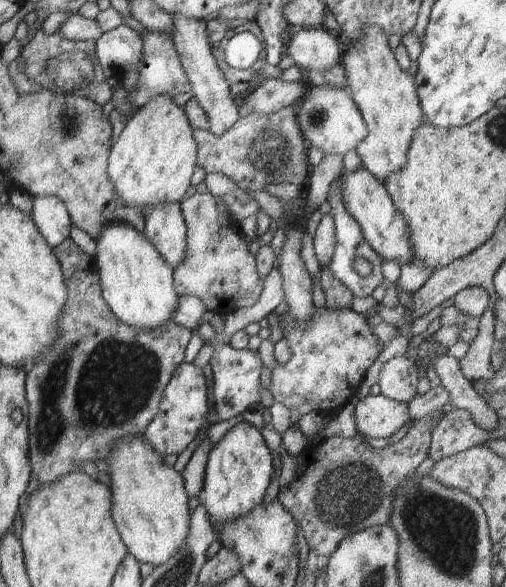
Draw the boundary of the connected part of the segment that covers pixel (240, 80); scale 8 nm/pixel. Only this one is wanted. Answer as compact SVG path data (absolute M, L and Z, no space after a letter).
M229 28L225 37L211 46L212 54L216 59L219 69L223 72L225 79L230 87L231 97L236 103L239 103L244 97L259 87L265 81L265 78L258 75L258 71L267 63L266 54L262 51L257 58L255 65L246 70L238 70L231 67L224 58L224 47L227 45L230 36L234 36L241 29Z

